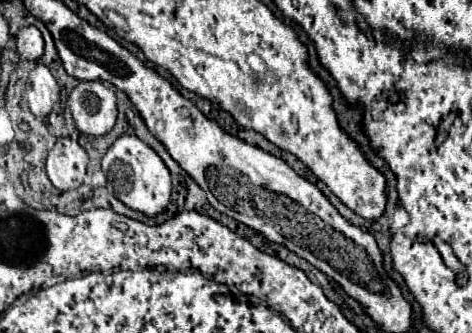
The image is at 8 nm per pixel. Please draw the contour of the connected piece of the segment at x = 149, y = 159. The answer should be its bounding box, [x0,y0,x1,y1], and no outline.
[103,136,171,216]

